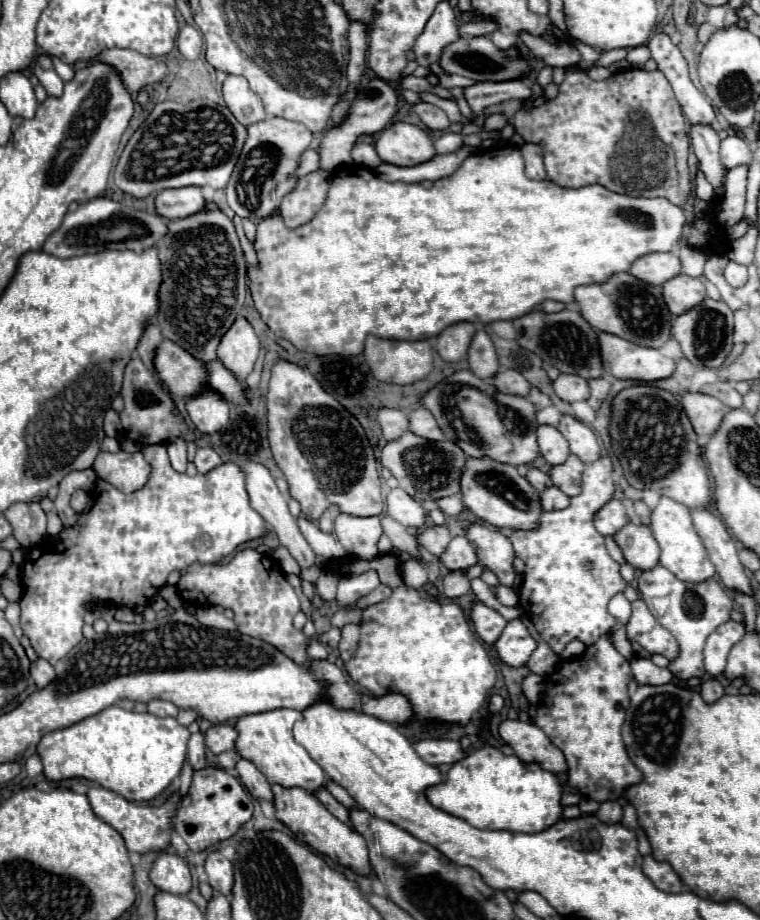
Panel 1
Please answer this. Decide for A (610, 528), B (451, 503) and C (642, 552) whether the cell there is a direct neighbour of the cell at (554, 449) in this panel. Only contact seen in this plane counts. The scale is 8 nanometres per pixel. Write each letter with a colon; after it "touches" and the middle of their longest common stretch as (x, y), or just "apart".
A: apart
B: apart
C: apart

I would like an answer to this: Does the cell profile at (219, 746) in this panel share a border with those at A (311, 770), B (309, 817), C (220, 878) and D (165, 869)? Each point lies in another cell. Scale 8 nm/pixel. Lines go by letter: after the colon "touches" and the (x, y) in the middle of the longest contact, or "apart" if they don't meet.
A: touches (237, 734)
B: apart
C: apart
D: apart

